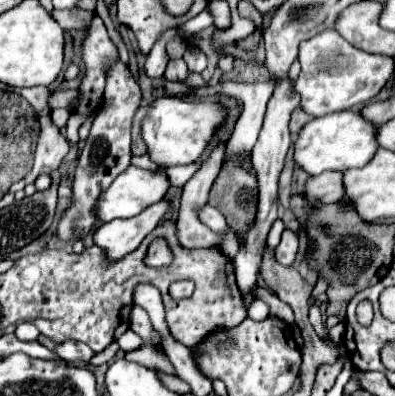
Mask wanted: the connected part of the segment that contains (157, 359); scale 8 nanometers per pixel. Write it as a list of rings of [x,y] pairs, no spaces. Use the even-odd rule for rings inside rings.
[[[143,344],[143,346],[139,346],[137,350],[133,350],[133,352],[127,352],[125,354],[125,358],[127,360],[133,360],[133,362],[137,362],[137,364],[141,364],[141,366],[147,366],[147,368],[153,368],[153,370],[157,370],[157,372],[163,372],[163,374],[177,374],[175,372],[175,368],[173,368],[173,364],[171,364],[171,360],[167,358],[167,354],[161,350],[161,348],[157,348],[157,346],[149,346],[149,344]]]

